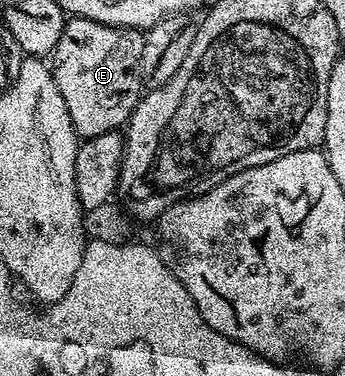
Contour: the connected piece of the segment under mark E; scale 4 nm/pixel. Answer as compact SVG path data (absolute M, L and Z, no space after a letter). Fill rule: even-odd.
M69 18L65 22L50 66L81 140L120 131L127 124L142 94L139 69L144 36L145 32L135 27L111 27L89 19Z

